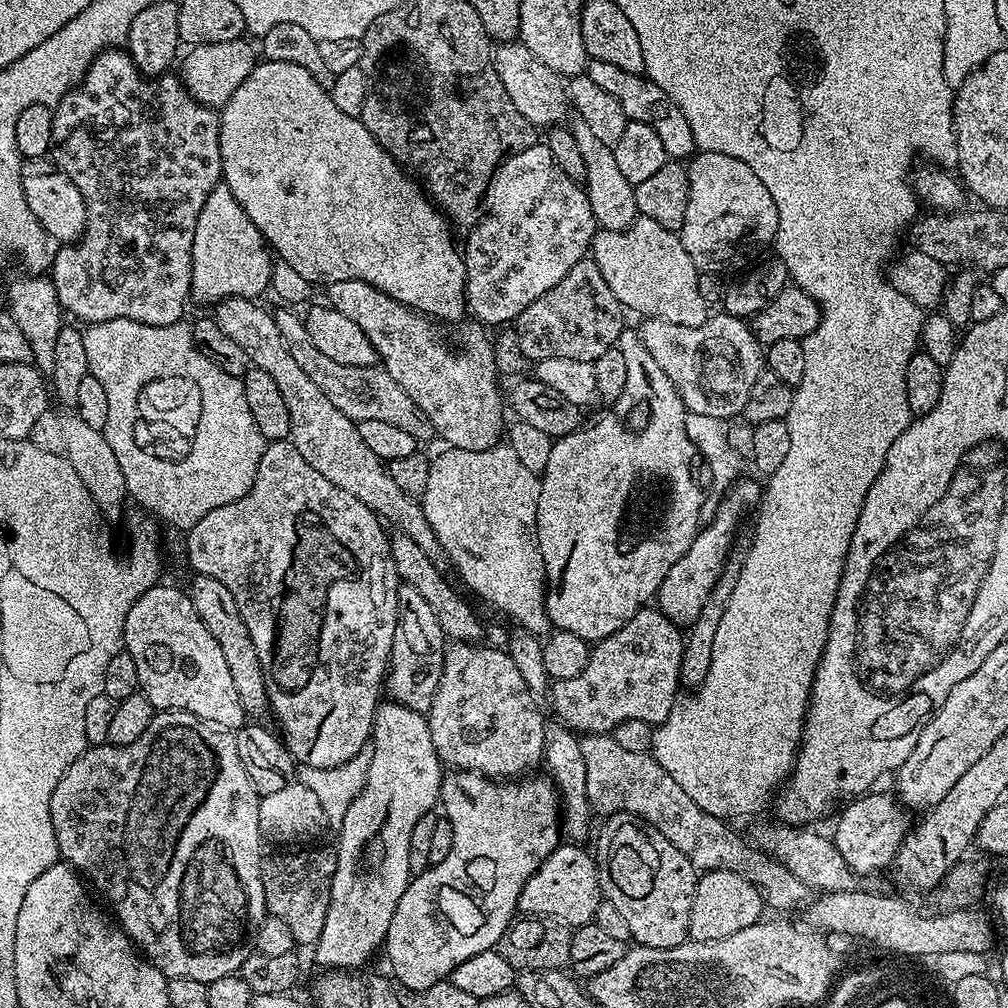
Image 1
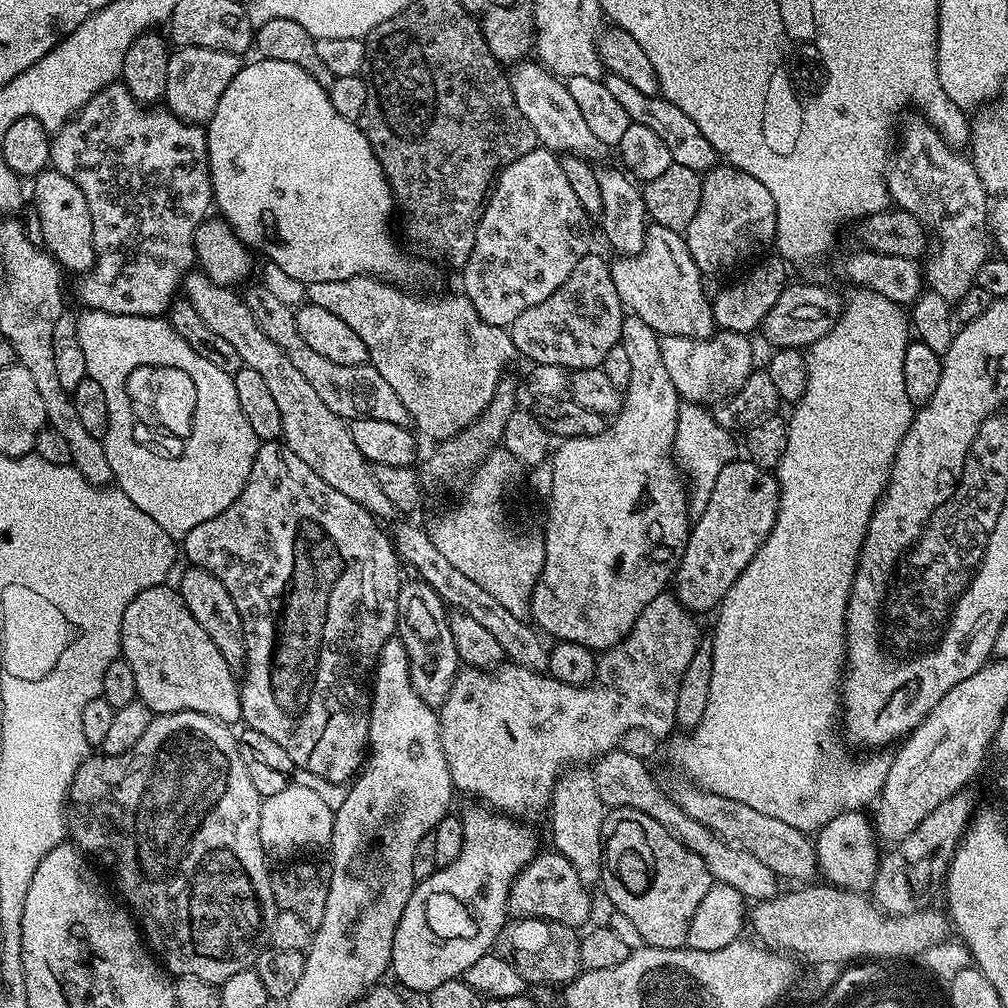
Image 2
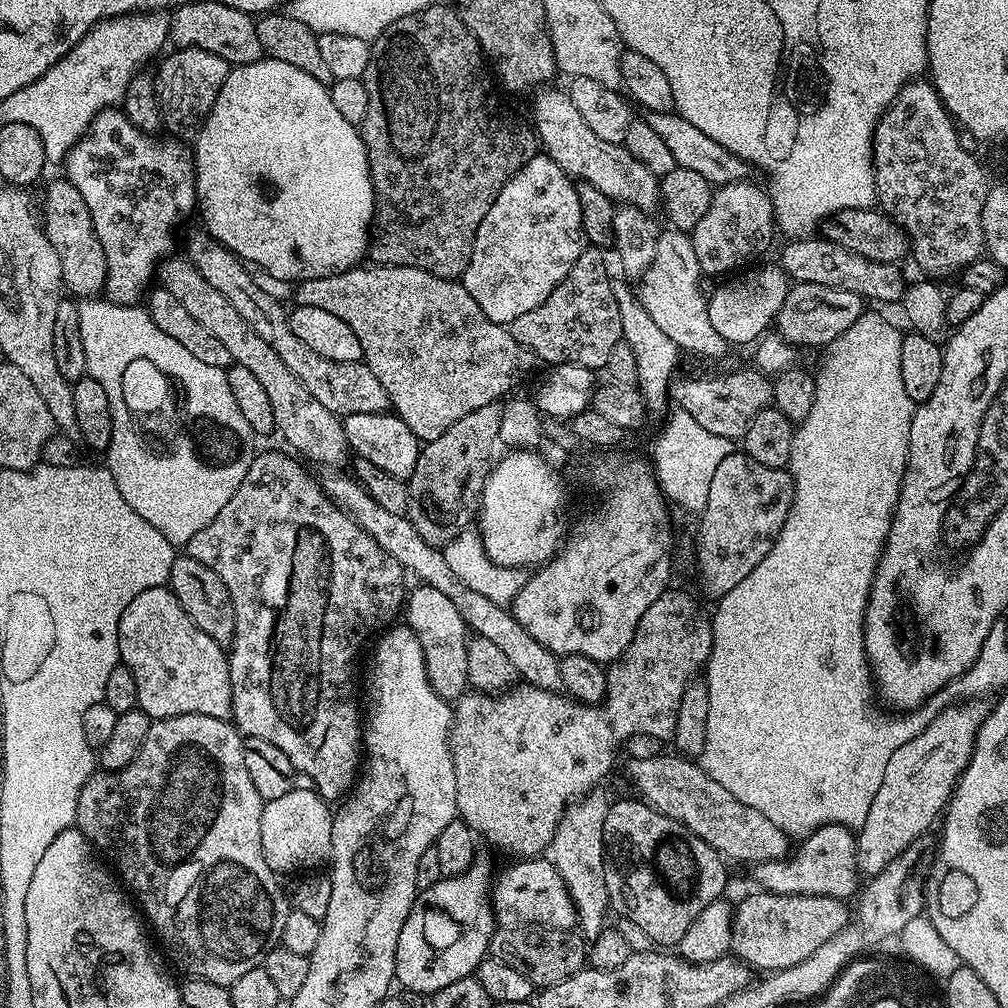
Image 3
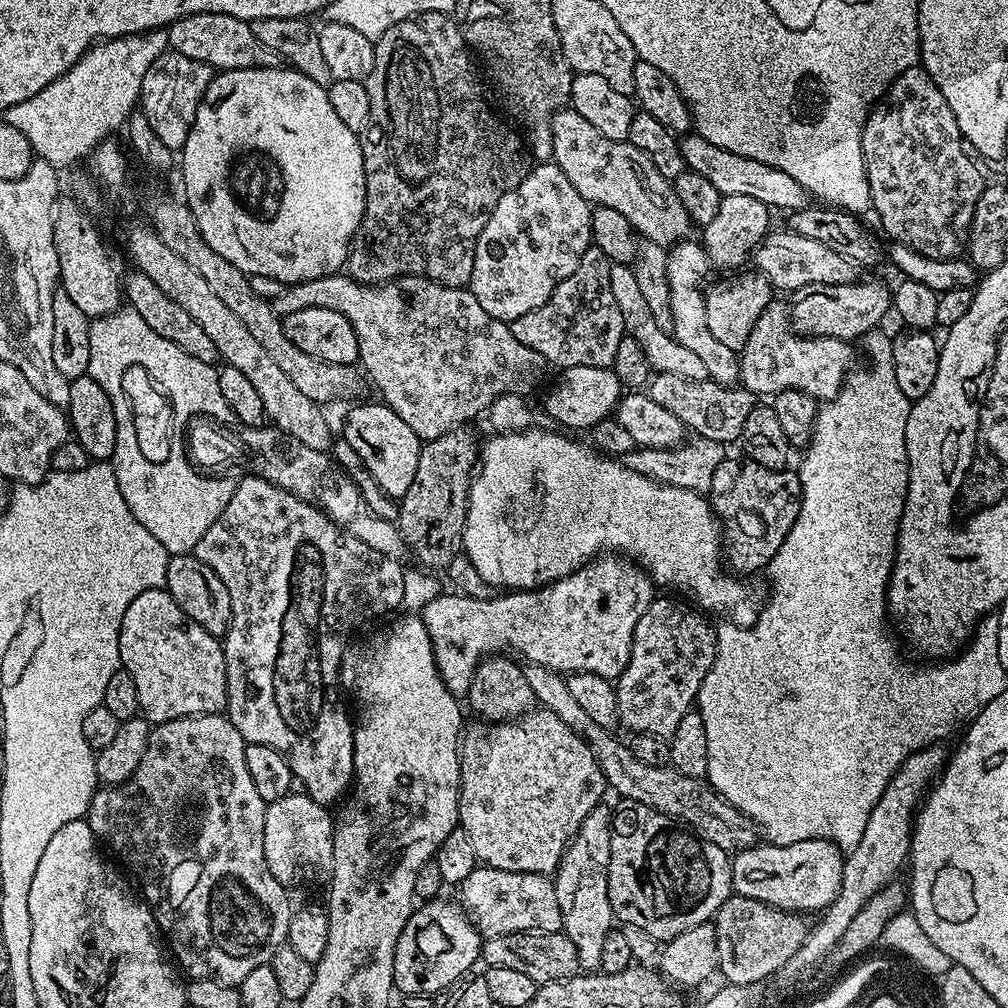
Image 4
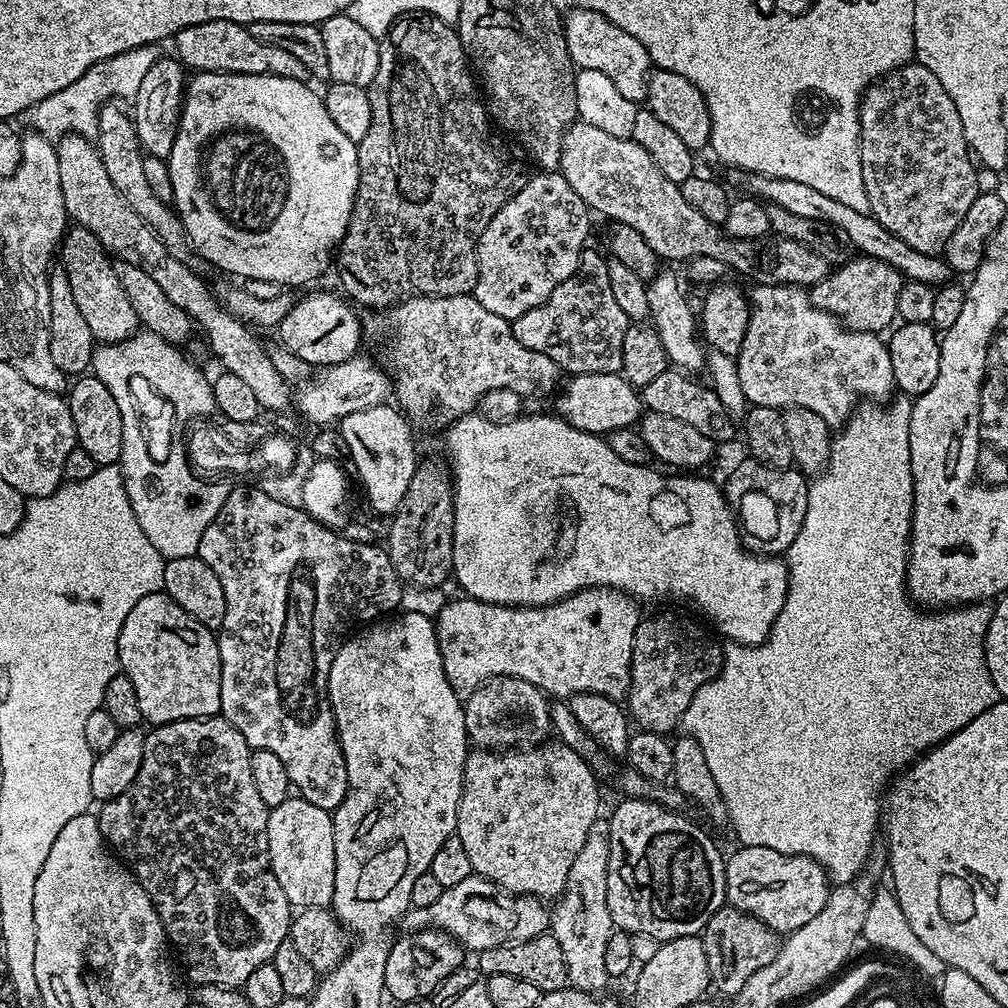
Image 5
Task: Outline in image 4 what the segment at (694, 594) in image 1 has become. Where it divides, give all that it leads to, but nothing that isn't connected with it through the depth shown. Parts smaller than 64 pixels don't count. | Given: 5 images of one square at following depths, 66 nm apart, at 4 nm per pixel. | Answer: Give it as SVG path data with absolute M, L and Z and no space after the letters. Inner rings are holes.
M747 458L724 459L714 471L710 503L720 521L726 547L722 556L733 573L756 572L767 569L778 554L778 546L790 534L790 526L800 513L800 477L795 471L770 470Z

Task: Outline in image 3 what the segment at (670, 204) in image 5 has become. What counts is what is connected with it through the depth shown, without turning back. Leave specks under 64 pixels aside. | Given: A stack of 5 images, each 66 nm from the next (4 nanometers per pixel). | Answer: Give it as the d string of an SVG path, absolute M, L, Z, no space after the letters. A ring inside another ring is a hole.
M541 87L532 100L532 116L536 119L534 131L539 147L573 181L594 186L594 190L602 190L602 194L606 194L613 202L623 202L640 208L644 213L651 213L651 208L660 204L658 177L646 170L646 166L642 166L634 154L627 152L623 144L605 142L603 138L598 138L598 134L586 126L582 114L578 114L567 91L560 89L559 92L552 87ZM792 238L780 252L778 264L786 273L789 281L797 284L821 284L838 290L853 292L863 296L865 301L881 300L884 304L903 301L906 279L896 264L871 261L823 238Z

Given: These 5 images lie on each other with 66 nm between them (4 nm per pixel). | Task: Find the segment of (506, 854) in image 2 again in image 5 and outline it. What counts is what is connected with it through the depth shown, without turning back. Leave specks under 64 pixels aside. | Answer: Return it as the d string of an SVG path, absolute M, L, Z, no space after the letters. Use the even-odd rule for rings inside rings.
M436 928L412 930L404 935L408 936L402 937L400 941L397 939L388 951L385 993L391 999L393 996L397 1002L431 997L440 985L465 963L465 949L461 948L460 943L447 932L441 932Z

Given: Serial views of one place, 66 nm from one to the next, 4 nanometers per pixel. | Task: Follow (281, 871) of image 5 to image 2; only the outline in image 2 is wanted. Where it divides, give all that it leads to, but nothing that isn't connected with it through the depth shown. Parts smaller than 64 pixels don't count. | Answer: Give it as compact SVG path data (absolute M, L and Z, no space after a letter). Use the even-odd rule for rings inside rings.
M294 783L288 785L286 790L282 790L279 794L270 794L269 796L263 797L260 802L260 817L258 818L258 834L262 838L262 846L264 847L265 853L269 857L272 856L292 856L288 858L296 858L299 852L304 852L307 848L324 848L327 849L332 842L332 817L334 811L332 811L325 802L322 802L321 796L310 790L309 787L298 786Z

